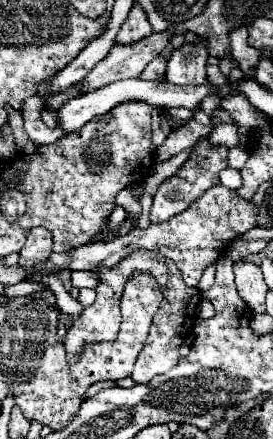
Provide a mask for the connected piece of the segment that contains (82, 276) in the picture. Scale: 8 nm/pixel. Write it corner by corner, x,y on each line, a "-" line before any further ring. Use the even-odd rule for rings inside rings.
74,271
71,274
71,284
75,288
94,289
100,283
100,277
96,271

